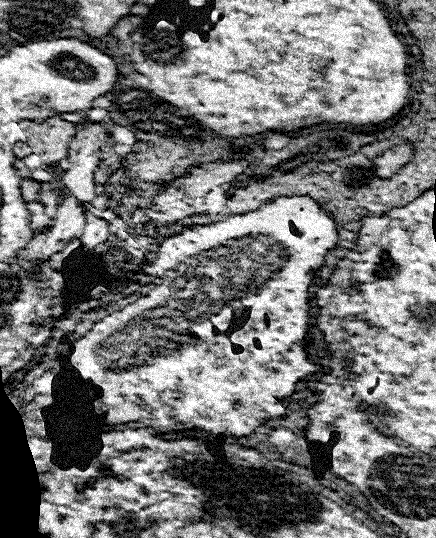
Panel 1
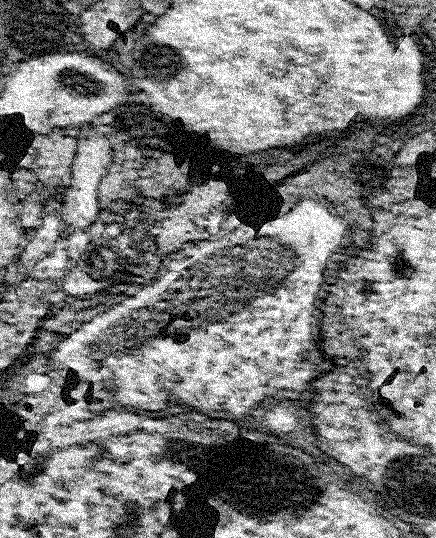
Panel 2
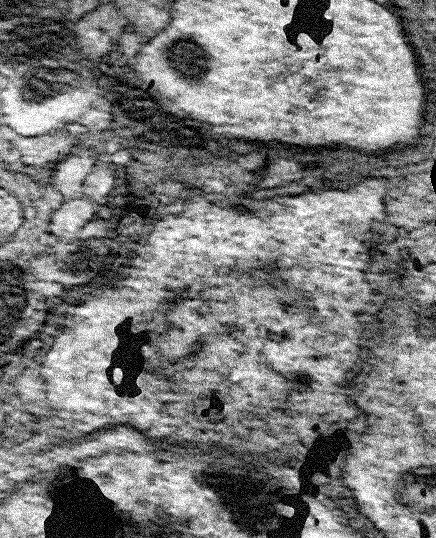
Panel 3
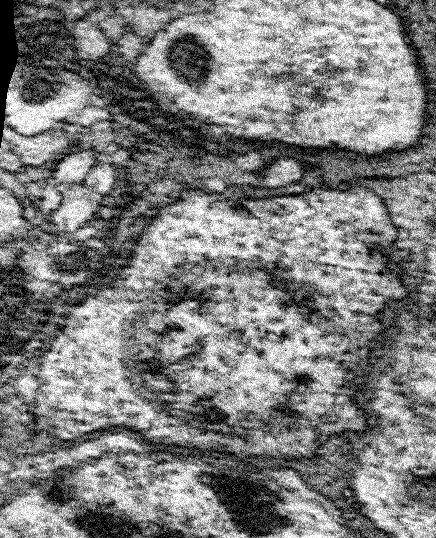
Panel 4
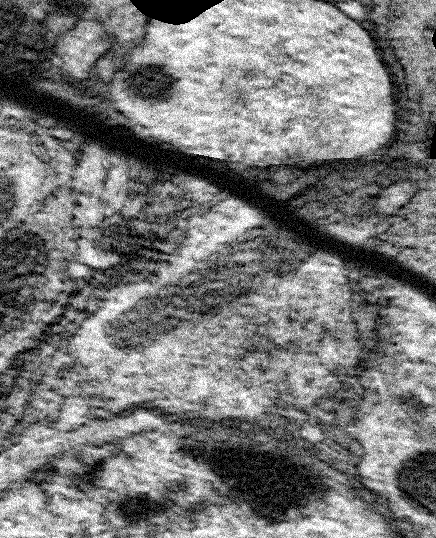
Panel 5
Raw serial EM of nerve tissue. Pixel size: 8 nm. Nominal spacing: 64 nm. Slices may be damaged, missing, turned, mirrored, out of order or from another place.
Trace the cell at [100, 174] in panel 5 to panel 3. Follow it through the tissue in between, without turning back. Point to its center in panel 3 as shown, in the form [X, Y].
[71, 173]

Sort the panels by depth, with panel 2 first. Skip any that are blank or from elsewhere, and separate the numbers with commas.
2, 1, 5, 3, 4

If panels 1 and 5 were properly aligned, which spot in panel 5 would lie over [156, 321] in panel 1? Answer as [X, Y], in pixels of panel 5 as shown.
[168, 299]

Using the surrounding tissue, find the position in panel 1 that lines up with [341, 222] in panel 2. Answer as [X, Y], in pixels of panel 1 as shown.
[326, 222]

